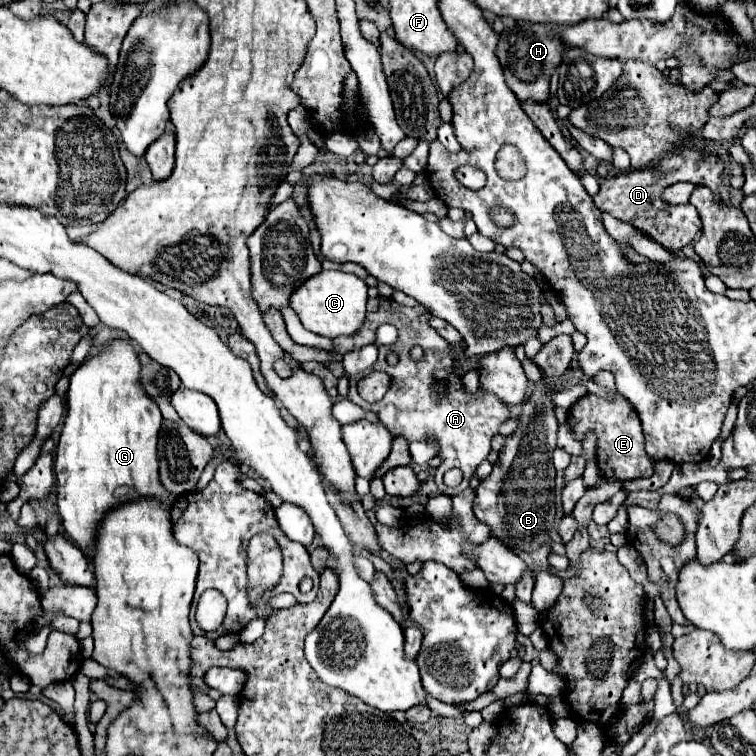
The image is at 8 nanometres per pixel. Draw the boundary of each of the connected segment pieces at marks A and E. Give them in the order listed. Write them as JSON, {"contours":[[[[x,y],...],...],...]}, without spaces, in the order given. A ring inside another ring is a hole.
{"contours":[[[[378,295],[374,299],[368,299],[368,311],[366,311],[366,321],[362,325],[362,331],[358,331],[354,337],[334,339],[334,349],[338,355],[346,355],[350,351],[362,349],[364,345],[374,343],[376,327],[380,323],[392,323],[398,327],[398,331],[400,331],[398,341],[392,347],[380,347],[378,361],[372,367],[374,371],[386,371],[390,375],[392,385],[390,385],[388,393],[376,403],[366,403],[356,391],[356,383],[360,381],[360,377],[350,377],[348,399],[364,409],[374,411],[378,415],[378,419],[382,421],[382,425],[390,431],[392,437],[402,435],[402,437],[406,437],[406,441],[434,441],[438,445],[438,457],[442,459],[440,467],[434,473],[434,481],[436,481],[440,493],[454,497],[470,487],[470,477],[474,475],[476,467],[482,461],[486,461],[486,457],[492,449],[490,441],[494,435],[498,435],[500,425],[510,419],[510,409],[506,407],[506,403],[502,403],[496,395],[490,395],[488,391],[480,391],[480,389],[476,393],[466,391],[466,387],[462,383],[462,375],[454,367],[454,361],[456,361],[454,349],[430,325],[430,317],[432,317],[430,311],[426,311],[426,307],[422,307],[422,305],[404,307],[392,299]],[[414,345],[420,345],[424,349],[424,359],[418,363],[412,363],[408,357],[408,351]],[[388,353],[398,355],[398,365],[390,367],[386,363]],[[450,467],[458,467],[464,473],[462,483],[454,489],[450,489],[442,483],[442,475]]],[[[600,371],[593,380],[611,392],[613,399],[588,393],[580,401],[576,401],[570,409],[570,415],[568,415],[568,423],[572,425],[574,437],[580,441],[586,431],[594,431],[598,435],[598,465],[600,465],[602,475],[608,475],[608,477],[614,475],[614,479],[618,479],[618,481],[652,477],[654,475],[654,461],[644,451],[644,433],[642,433],[640,419],[638,419],[636,411],[616,391],[615,378],[612,373]]]]}

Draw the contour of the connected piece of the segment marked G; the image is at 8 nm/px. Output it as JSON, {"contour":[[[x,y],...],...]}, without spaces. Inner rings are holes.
{"contour":[[[112,339],[108,345],[104,345],[100,353],[86,357],[84,363],[70,375],[70,387],[66,393],[68,417],[54,459],[56,503],[66,535],[70,535],[84,553],[90,551],[90,545],[94,541],[94,529],[110,507],[116,507],[120,503],[144,495],[158,497],[166,505],[174,501],[174,497],[162,487],[158,479],[156,443],[158,443],[158,431],[162,427],[162,415],[156,401],[144,391],[140,373],[142,373],[142,363],[138,359],[134,343],[130,339]]]}

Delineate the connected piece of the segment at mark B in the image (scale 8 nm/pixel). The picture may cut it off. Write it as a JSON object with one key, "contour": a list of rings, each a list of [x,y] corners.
{"contour":[[[546,381],[536,383],[530,399],[522,407],[520,427],[506,437],[506,447],[500,451],[500,459],[494,465],[492,475],[476,489],[474,513],[478,521],[488,525],[492,537],[516,553],[532,553],[546,545],[556,519],[556,469],[552,465],[552,451],[556,449],[558,421],[554,417],[550,393],[552,389]]]}

